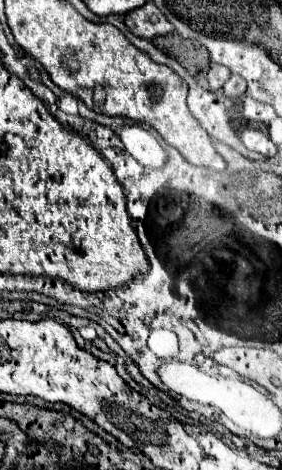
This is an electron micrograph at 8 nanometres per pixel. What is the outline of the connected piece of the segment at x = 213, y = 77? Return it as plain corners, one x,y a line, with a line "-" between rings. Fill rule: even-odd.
211,63
211,69
207,73
207,81
209,81
209,89
211,91
219,91
223,87
223,83
227,81
227,77
231,75
231,71
225,65
219,63

